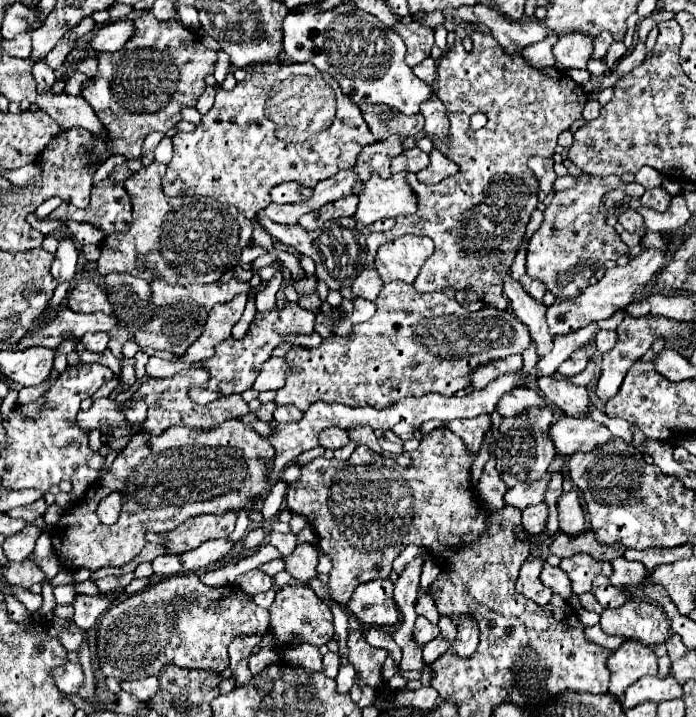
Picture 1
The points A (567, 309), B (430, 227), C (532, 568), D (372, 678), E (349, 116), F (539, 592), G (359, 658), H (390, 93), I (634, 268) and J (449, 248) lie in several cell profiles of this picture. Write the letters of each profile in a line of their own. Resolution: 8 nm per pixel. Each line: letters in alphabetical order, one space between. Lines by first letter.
A I
B J
C F
D G
E
H

